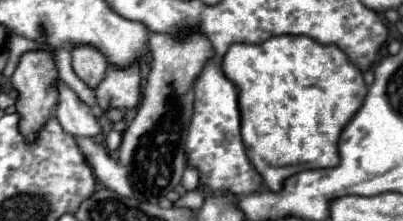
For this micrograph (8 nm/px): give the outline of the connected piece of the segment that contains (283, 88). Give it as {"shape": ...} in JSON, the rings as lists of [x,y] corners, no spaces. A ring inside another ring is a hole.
{"shape":[[[281,35],[281,37],[271,37],[269,41],[261,43],[261,45],[245,45],[245,43],[235,43],[229,47],[227,55],[223,57],[223,73],[237,85],[239,89],[239,109],[241,109],[241,137],[245,143],[245,151],[249,161],[253,163],[253,167],[257,169],[257,173],[263,177],[265,187],[271,189],[273,193],[279,193],[285,185],[285,181],[301,171],[307,169],[329,169],[329,167],[337,167],[339,165],[339,149],[337,149],[337,141],[339,135],[343,131],[343,127],[353,119],[353,115],[359,111],[359,107],[363,105],[363,99],[367,95],[367,85],[363,81],[361,71],[349,63],[349,59],[345,57],[345,53],[335,47],[335,45],[321,45],[317,41],[313,41],[311,37],[289,37],[289,35]]]}

